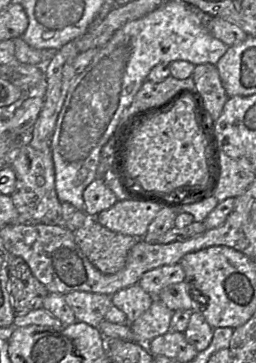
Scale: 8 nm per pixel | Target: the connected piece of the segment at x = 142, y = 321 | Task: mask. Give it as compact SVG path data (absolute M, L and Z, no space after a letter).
M157 297L140 317L129 324L133 342L147 345L152 339L170 331L170 320L174 311L166 307Z

